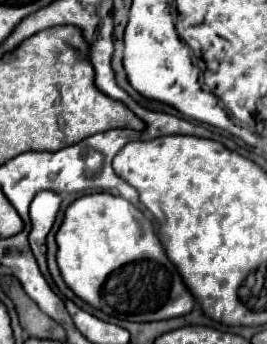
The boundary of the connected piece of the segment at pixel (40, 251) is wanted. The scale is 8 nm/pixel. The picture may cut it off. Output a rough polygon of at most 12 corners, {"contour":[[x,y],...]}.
{"contour":[[38,192],[30,204],[30,246],[44,274],[46,236],[60,196]]}

